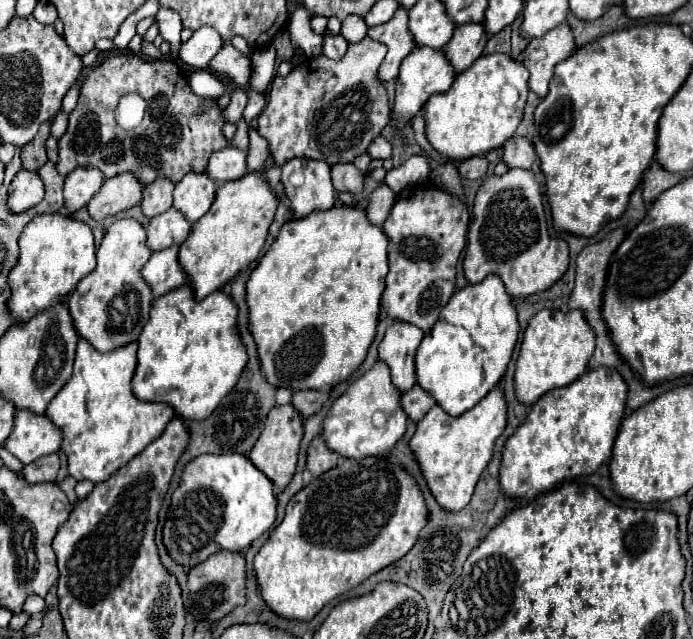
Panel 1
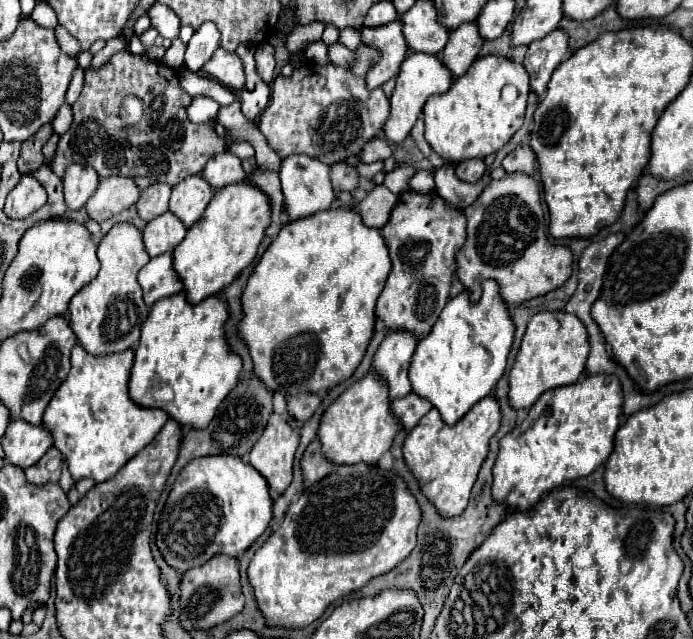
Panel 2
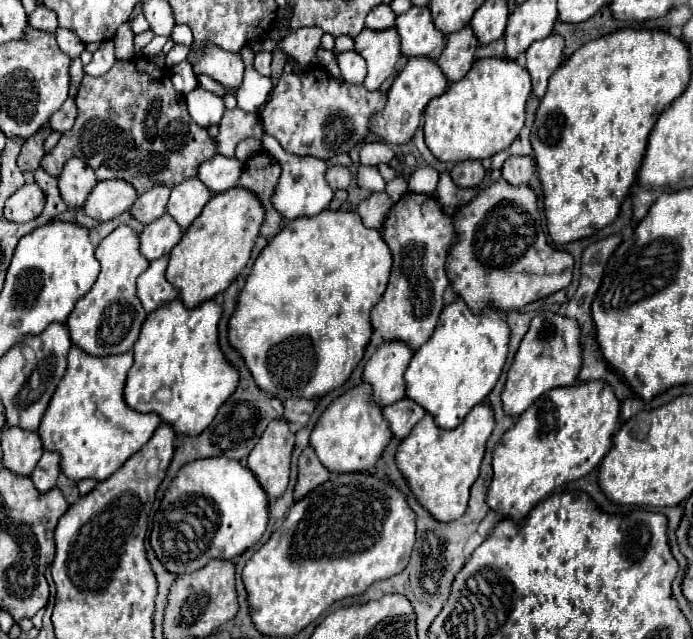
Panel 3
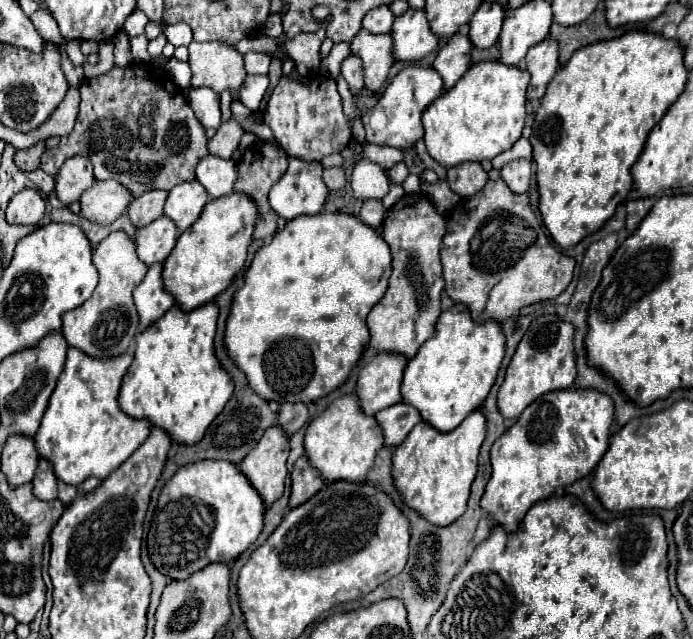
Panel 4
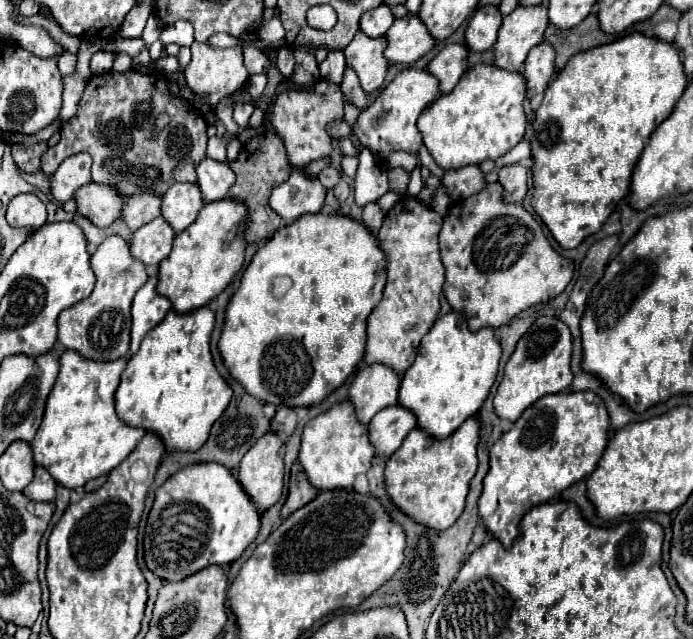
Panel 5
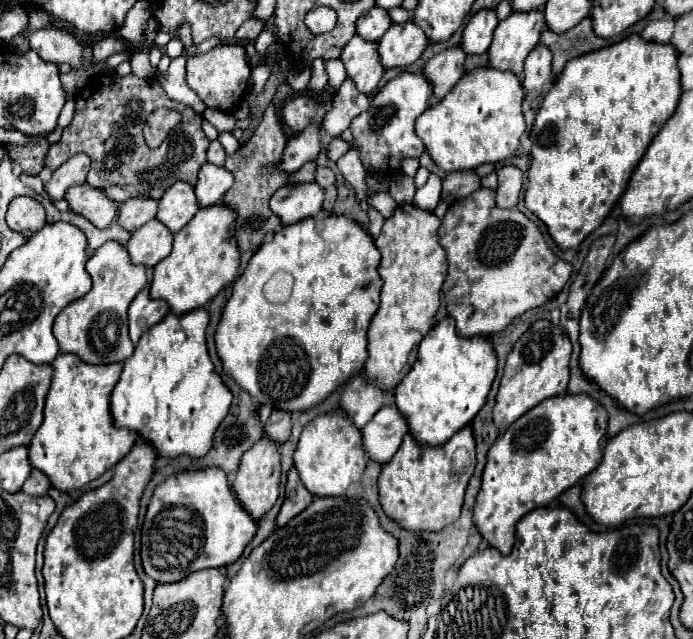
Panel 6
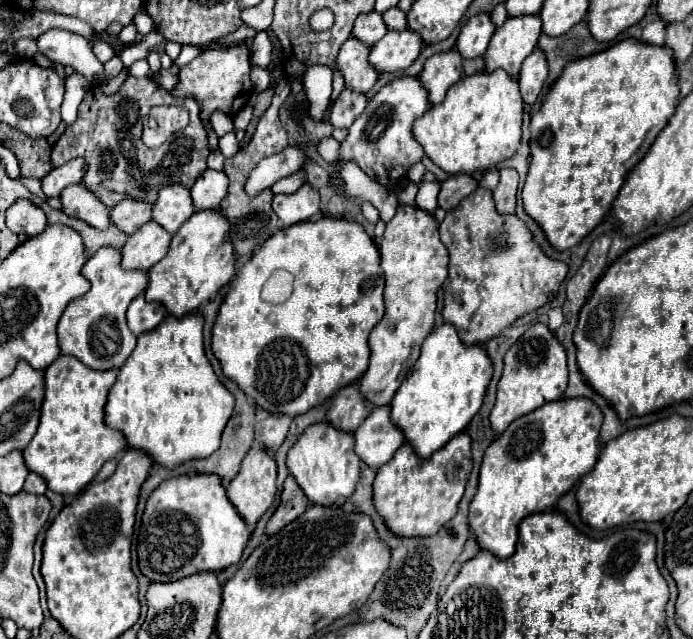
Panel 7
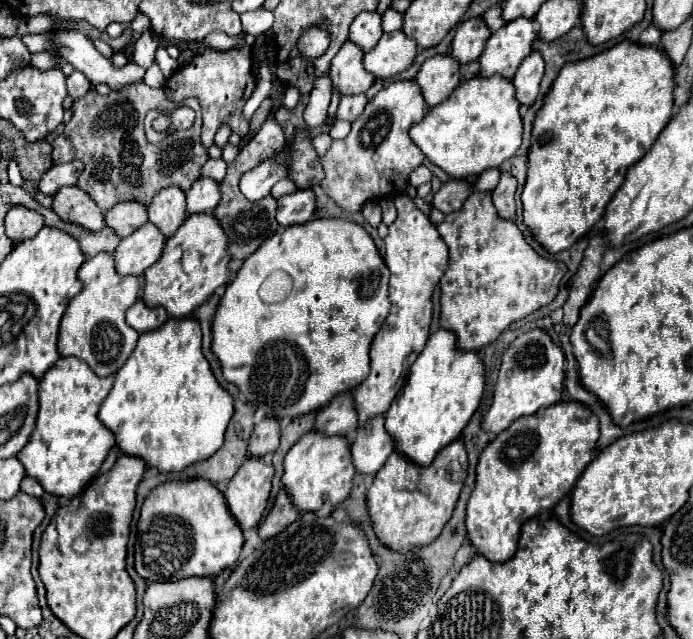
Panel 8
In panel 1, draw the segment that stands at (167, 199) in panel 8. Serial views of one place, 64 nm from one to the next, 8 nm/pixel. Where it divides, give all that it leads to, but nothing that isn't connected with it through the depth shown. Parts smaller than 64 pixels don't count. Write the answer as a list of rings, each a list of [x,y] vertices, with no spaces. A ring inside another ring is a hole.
[[[206,172],[202,174],[186,174],[174,190],[174,208],[180,210],[190,222],[202,218],[214,202],[218,184],[208,178]]]

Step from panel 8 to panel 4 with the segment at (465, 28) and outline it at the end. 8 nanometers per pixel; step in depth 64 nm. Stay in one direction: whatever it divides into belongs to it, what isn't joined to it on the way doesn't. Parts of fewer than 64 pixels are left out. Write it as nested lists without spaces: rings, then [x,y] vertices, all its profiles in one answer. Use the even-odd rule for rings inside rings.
[[[498,2],[480,4],[480,8],[470,20],[470,32],[468,32],[476,48],[490,48],[492,44],[498,42],[500,32],[502,32],[504,14],[506,14],[506,8]]]

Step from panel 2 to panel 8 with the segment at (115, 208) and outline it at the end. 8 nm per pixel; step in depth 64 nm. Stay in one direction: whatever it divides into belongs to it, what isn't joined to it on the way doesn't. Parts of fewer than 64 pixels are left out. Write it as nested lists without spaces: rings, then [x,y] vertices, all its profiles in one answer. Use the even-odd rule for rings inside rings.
[[[62,186],[54,194],[54,206],[52,208],[60,218],[64,218],[68,222],[76,222],[76,224],[80,224],[92,232],[106,228],[102,210],[78,186]]]

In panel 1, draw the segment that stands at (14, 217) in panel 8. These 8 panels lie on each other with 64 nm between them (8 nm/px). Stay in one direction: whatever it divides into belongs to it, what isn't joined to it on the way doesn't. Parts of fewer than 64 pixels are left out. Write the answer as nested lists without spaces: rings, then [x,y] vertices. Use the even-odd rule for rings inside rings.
[[[24,170],[16,174],[8,188],[8,208],[12,212],[24,212],[32,206],[36,206],[44,198],[44,184],[38,176],[38,172]]]

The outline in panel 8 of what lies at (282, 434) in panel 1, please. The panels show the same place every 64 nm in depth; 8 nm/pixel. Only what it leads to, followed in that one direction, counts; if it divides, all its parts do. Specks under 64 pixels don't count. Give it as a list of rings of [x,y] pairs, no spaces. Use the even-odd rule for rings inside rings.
[[[246,458],[234,478],[228,482],[224,498],[242,530],[258,526],[266,510],[274,466],[264,458]]]

